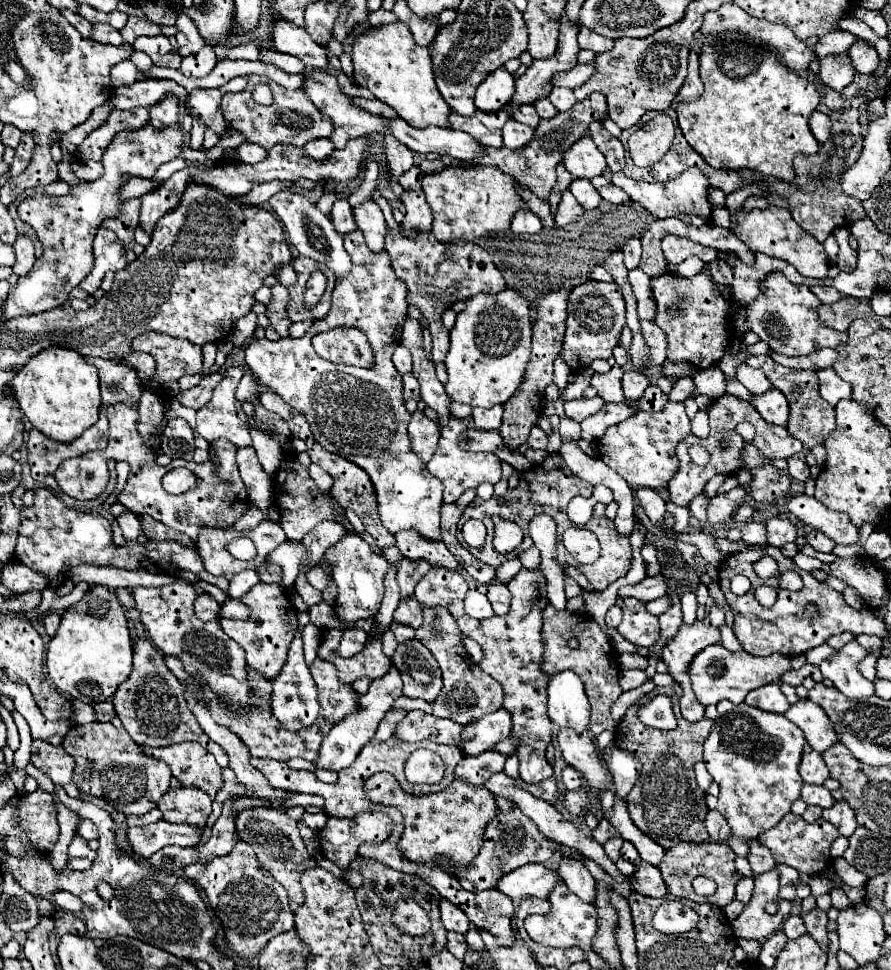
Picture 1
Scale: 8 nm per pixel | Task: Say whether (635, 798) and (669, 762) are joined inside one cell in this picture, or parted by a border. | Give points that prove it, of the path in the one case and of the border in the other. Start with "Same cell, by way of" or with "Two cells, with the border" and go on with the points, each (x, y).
Same cell, by way of (639, 799)

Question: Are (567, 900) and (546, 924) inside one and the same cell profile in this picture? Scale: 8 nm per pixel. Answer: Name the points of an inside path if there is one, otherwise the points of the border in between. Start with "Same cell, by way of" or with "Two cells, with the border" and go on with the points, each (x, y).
Same cell, by way of (559, 914)

